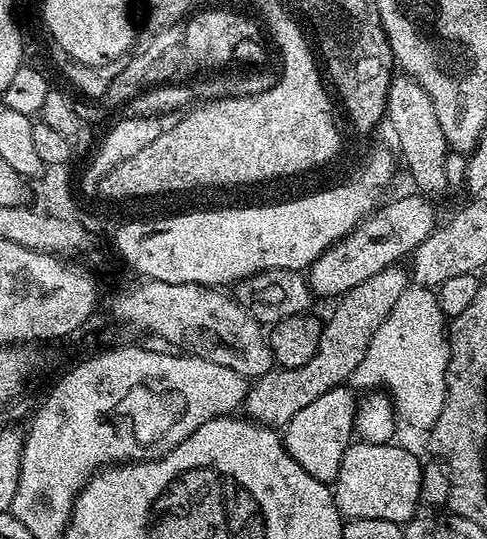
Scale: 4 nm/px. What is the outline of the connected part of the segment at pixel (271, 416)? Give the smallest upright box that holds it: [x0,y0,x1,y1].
[243,264,410,427]

